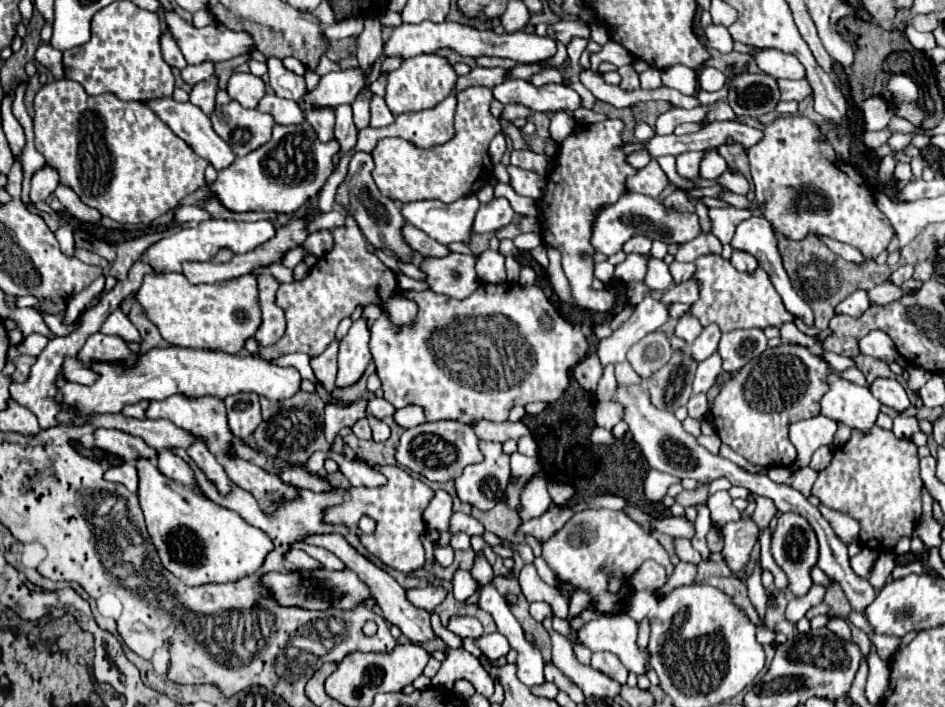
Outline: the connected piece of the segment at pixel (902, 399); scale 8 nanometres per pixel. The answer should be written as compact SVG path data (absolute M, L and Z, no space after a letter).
M876 379L870 385L870 391L882 405L888 405L888 407L896 409L898 413L902 413L910 407L908 393L896 379Z

